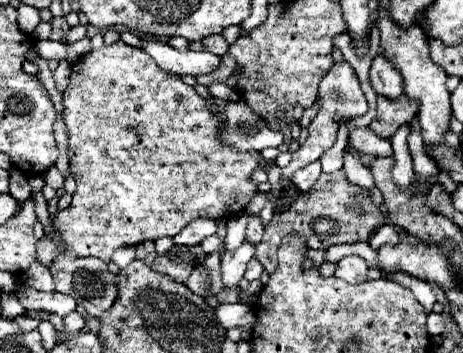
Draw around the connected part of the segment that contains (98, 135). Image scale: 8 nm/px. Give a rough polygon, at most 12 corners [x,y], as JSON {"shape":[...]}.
{"shape":[[118,40],[62,92],[72,204],[36,242],[114,250],[238,214],[258,152]]}

